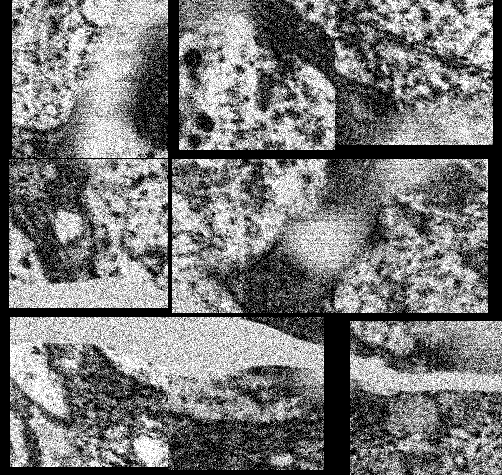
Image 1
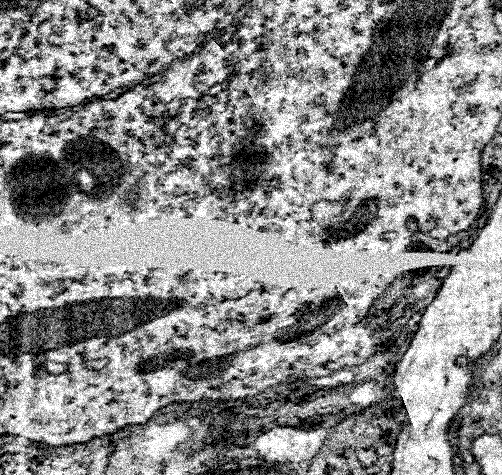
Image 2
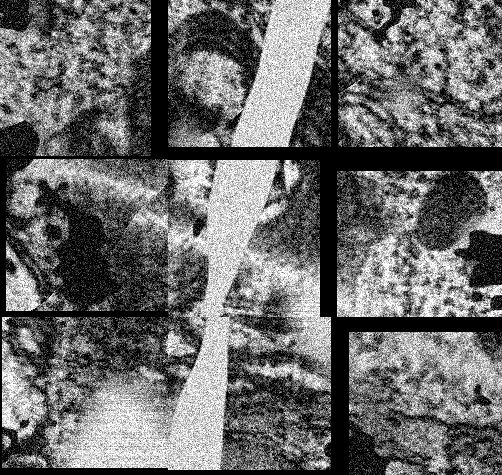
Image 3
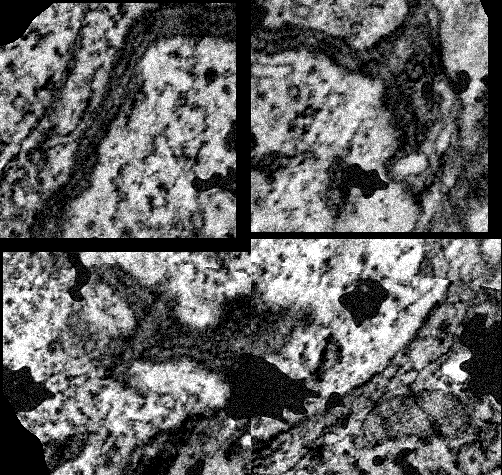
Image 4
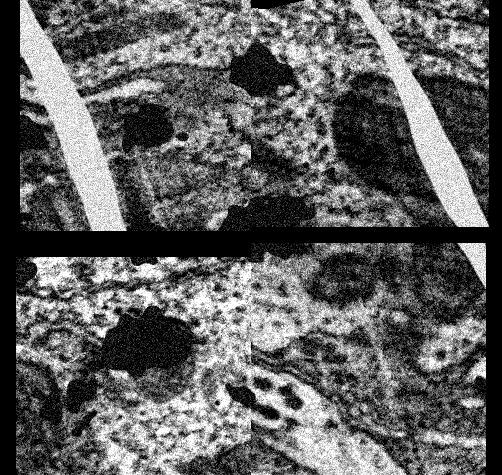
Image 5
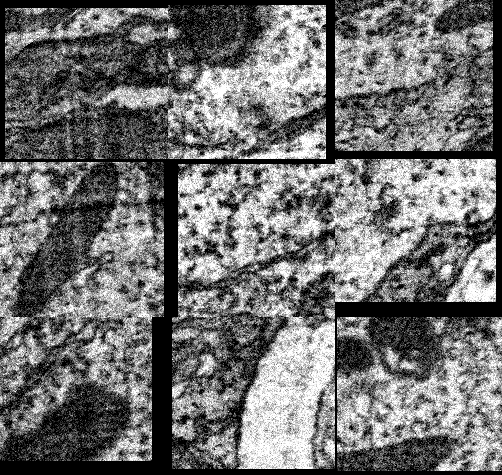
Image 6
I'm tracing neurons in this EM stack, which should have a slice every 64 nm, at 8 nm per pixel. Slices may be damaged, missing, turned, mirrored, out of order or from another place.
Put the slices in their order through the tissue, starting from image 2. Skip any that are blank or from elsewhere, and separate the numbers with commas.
2, 6, 5, 3, 1, 4

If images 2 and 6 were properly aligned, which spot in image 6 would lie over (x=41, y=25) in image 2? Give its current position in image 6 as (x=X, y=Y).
(x=194, y=190)

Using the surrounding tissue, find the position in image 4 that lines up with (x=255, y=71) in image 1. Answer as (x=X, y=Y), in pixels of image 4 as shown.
(x=163, y=121)

